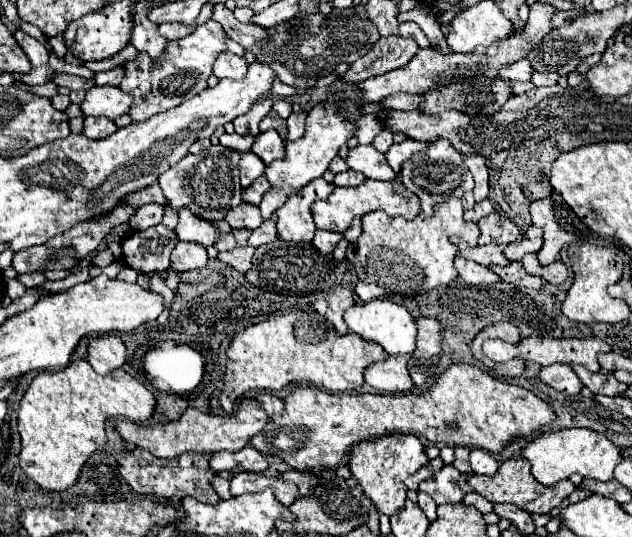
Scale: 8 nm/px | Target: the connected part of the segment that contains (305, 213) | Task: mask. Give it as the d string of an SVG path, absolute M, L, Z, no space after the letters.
M323 178L309 182L297 194L289 196L289 200L275 212L277 214L277 230L281 240L293 242L311 242L315 236L315 222L311 214L311 206L315 200L327 198L333 192L333 184Z

